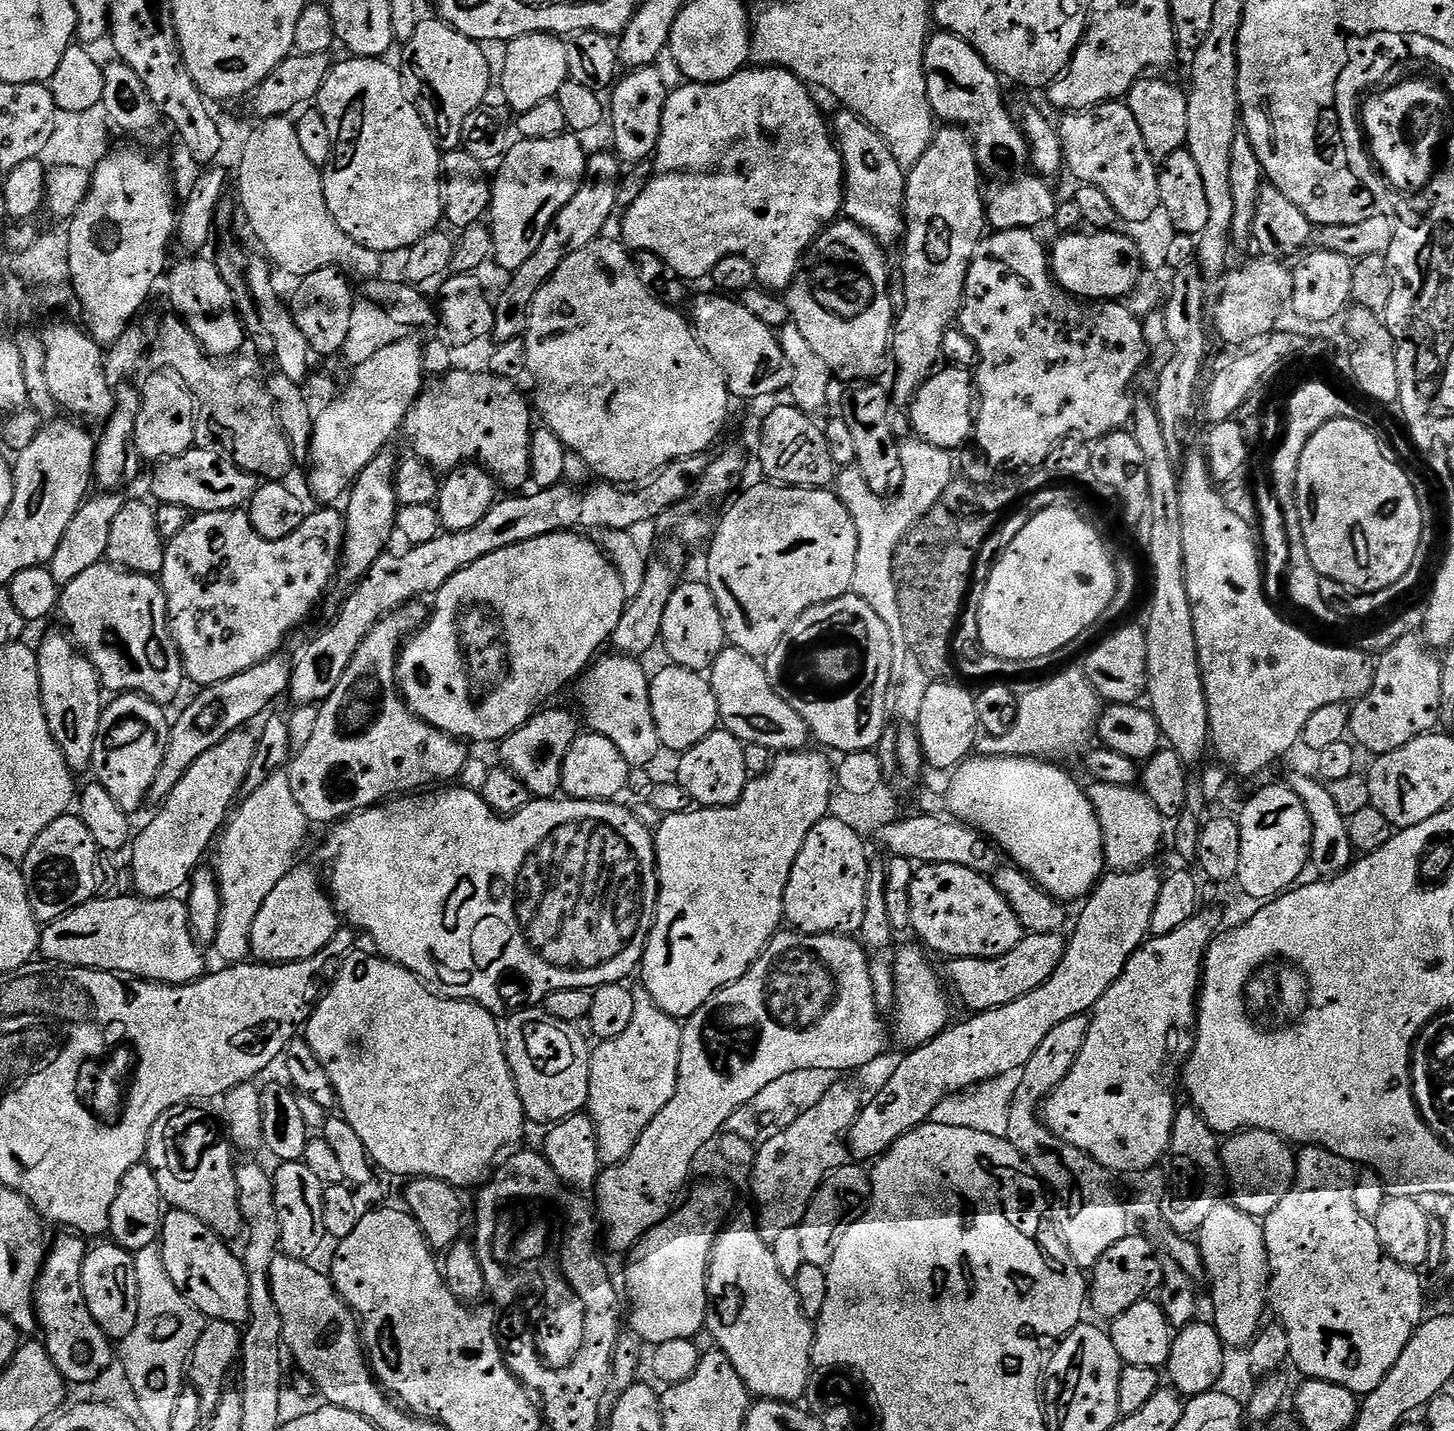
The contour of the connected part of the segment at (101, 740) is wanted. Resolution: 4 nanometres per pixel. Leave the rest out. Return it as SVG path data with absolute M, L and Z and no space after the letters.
M120 694L103 705L98 726L98 738L94 738L94 754L90 769L95 783L106 786L110 798L122 806L122 810L135 814L140 807L145 807L148 791L154 782L154 774L158 774L158 766L162 766L162 758L166 758L168 749L168 733L170 731L169 717L164 717L165 709L161 705L135 694Z

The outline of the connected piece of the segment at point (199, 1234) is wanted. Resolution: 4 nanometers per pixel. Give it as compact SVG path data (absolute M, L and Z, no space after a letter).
M172 1210L164 1217L160 1230L160 1240L164 1249L166 1274L170 1274L170 1282L178 1286L178 1290L187 1296L188 1301L208 1320L221 1320L237 1326L246 1320L248 1307L248 1290L244 1274L244 1262L239 1255L228 1252L229 1245L220 1239L219 1234L202 1222L202 1218L194 1218L194 1214Z

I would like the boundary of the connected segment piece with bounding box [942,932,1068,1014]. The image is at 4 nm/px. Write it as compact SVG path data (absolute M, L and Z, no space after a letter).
M1061 933L1026 934L1010 950L1010 954L1002 954L998 958L958 958L949 959L942 968L942 976L950 989L972 1014L988 1012L991 1008L1012 1004L1018 998L1030 994L1030 990L1038 990L1058 970L1058 962L1068 949L1068 941Z

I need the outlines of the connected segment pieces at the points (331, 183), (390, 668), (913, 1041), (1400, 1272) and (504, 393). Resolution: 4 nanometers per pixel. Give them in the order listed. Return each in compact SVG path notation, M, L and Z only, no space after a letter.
M347 59L329 67L318 97L318 107L326 118L332 139L332 161L322 172L326 206L334 222L338 222L354 242L381 254L403 253L441 227L444 214L442 153L436 145L436 136L420 117L413 97L404 89L405 77L400 77L387 64L387 59Z
M413 602L405 604L396 612L389 612L376 623L370 634L366 634L346 674L342 674L342 682L338 682L334 694L330 694L330 698L319 705L318 722L314 726L310 742L302 745L287 765L290 790L298 801L298 806L302 806L302 814L306 814L313 825L332 826L393 798L459 781L462 770L470 759L469 745L465 741L457 740L415 716L398 691L398 665L402 645L424 627L430 615L429 609L424 609L422 605L423 603Z
M923 947L904 948L896 956L896 974L894 973L894 993L896 992L896 1032L911 1050L930 1042L939 1032L949 1027L949 993L943 979L932 969L929 953Z
M1301 1147L1296 1157L1296 1180L1290 1186L1286 1198L1282 1198L1282 1202L1278 1202L1278 1206L1274 1206L1270 1215L1263 1217L1262 1225L1271 1272L1268 1290L1270 1308L1271 1311L1276 1311L1275 1319L1283 1326L1290 1338L1288 1354L1291 1367L1296 1367L1301 1372L1301 1377L1334 1382L1338 1386L1356 1393L1357 1397L1363 1398L1369 1396L1374 1390L1378 1390L1382 1378L1386 1378L1386 1374L1390 1374L1394 1362L1398 1362L1398 1358L1402 1358L1402 1350L1406 1350L1406 1342L1410 1342L1410 1338L1416 1332L1416 1327L1420 1325L1421 1320L1425 1319L1426 1311L1424 1312L1424 1284L1420 1281L1421 1273L1417 1269L1407 1268L1394 1262L1394 1258L1386 1255L1382 1250L1382 1242L1378 1242L1378 1230L1375 1223L1367 1220L1362 1214L1358 1214L1358 1205L1354 1202L1357 1175L1357 1165L1353 1164L1351 1160L1342 1158L1325 1148Z
M453 370L447 372L444 376L437 376L429 379L424 387L420 389L420 397L412 404L412 408L406 414L406 418L404 419L402 432L403 435L406 434L412 439L411 451L417 458L425 460L431 468L435 468L441 473L447 474L451 472L453 468L458 468L461 464L471 462L473 465L485 468L485 470L492 473L493 477L495 477L503 487L505 484L506 487L512 488L508 490L523 489L520 487L522 487L524 483L527 485L530 480L528 471L530 470L530 446L532 445L532 433L534 431L534 423L532 424L534 408L530 403L529 397L527 400L516 387L517 385L513 383L513 381L507 380L506 378L498 378L487 370L481 370L481 372L459 372L459 370Z

